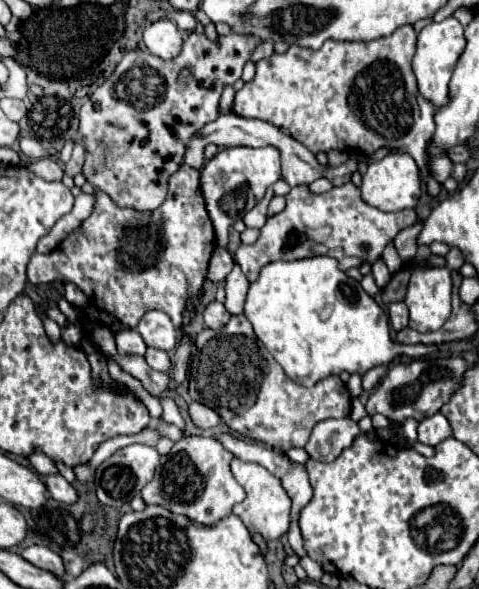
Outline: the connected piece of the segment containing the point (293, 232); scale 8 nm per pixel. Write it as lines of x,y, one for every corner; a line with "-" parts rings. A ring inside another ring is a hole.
347,182
339,188
329,190
327,194
315,196
307,186
295,186
285,196
285,208
267,218
267,224
261,228
259,240
251,246
239,246
235,252
235,260
241,266
243,274
249,282
255,282
261,268
269,262
277,260
301,260
317,254
327,254
339,262
341,270
359,268
363,262
373,264
385,246
407,226
415,224
413,210
401,212
383,212
361,200
361,192
353,182
-
327,228
325,238
317,238
315,234

